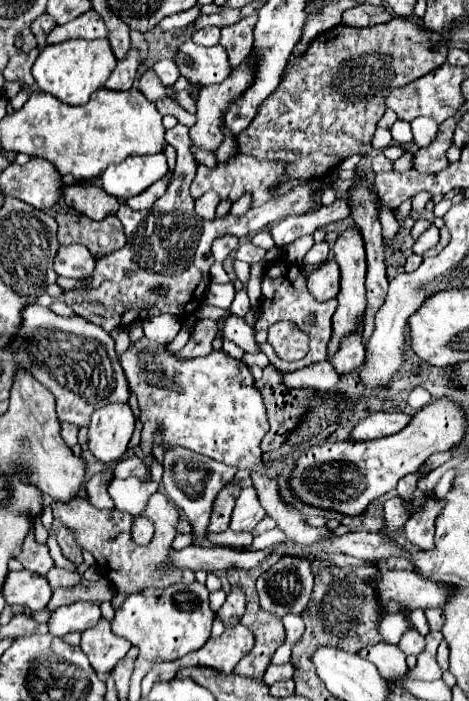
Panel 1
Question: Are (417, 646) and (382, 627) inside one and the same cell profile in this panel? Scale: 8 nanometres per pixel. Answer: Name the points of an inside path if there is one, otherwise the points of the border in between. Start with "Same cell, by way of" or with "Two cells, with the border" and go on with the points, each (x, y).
Two cells, with the border (397, 645), (399, 643), (399, 640), (401, 639), (401, 636), (409, 629), (409, 624)

